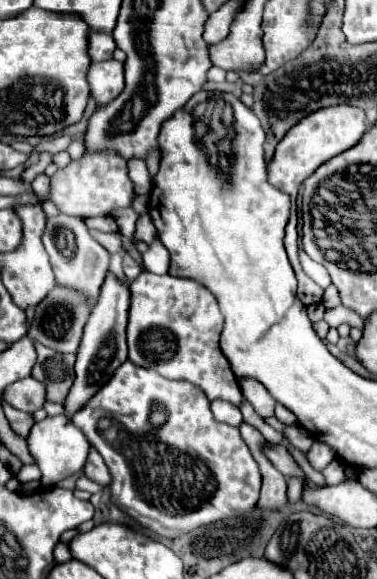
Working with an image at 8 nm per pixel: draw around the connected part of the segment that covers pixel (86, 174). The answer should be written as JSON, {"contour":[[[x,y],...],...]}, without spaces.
{"contour":[[[116,150],[86,152],[80,160],[72,160],[52,176],[48,200],[60,212],[74,214],[78,218],[108,216],[112,210],[128,208],[134,200],[134,184],[128,176],[126,160]]]}

